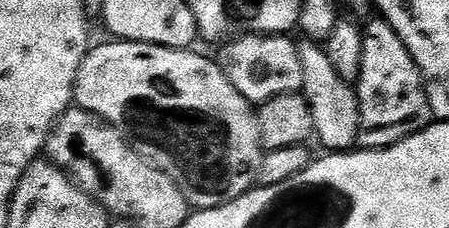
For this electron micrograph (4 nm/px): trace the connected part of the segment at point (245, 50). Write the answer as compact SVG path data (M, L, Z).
M247 33L241 37L227 40L219 48L223 49L216 54L216 60L224 71L228 83L232 83L232 87L236 87L236 91L240 91L240 95L244 95L244 99L248 99L251 105L260 107L268 99L276 99L280 95L288 95L289 93L302 93L303 67L298 54L300 45L292 38L293 36L290 35Z

